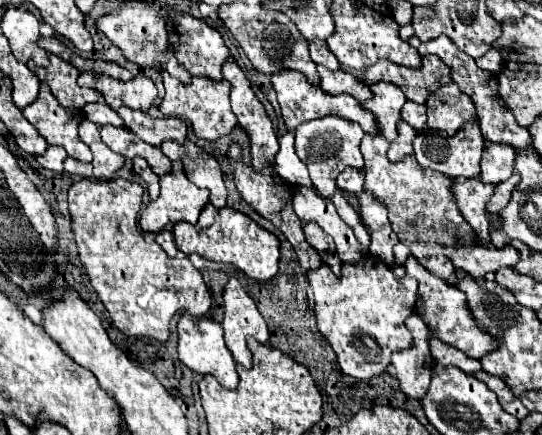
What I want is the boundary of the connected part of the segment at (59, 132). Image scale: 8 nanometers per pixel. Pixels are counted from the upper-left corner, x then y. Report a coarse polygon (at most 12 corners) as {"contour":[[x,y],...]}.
{"contour":[[45,82],[23,114],[47,144],[91,162],[81,110],[59,106]]}

